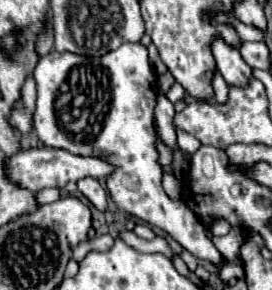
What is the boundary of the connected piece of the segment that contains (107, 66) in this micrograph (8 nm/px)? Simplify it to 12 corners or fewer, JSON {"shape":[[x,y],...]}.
{"shape":[[143,44],[37,62],[41,144],[115,166],[117,208],[223,256],[161,188]]}

